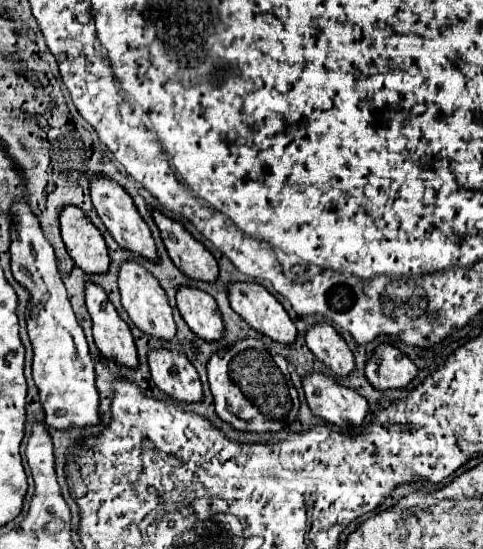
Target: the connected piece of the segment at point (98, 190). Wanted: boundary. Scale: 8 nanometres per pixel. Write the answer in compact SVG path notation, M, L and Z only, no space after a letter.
M99 178L99 180L93 180L93 186L91 186L91 200L93 200L93 206L99 214L99 218L103 220L105 228L109 230L109 234L113 236L113 240L123 248L123 250L129 250L133 254L139 254L151 262L157 264L159 256L157 256L157 248L155 248L155 242L153 242L153 236L151 236L151 230L149 226L145 224L145 220L141 218L141 214L137 212L131 196L119 186L115 184L113 180L105 180L105 178Z

